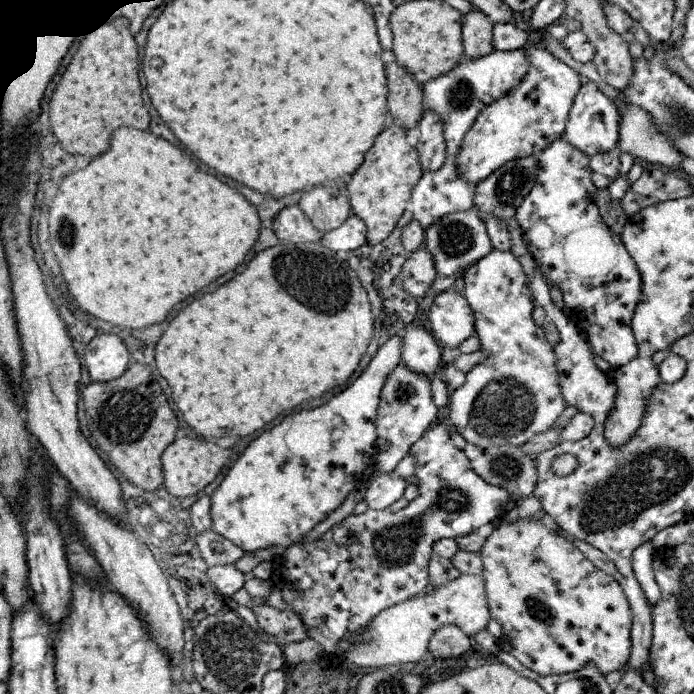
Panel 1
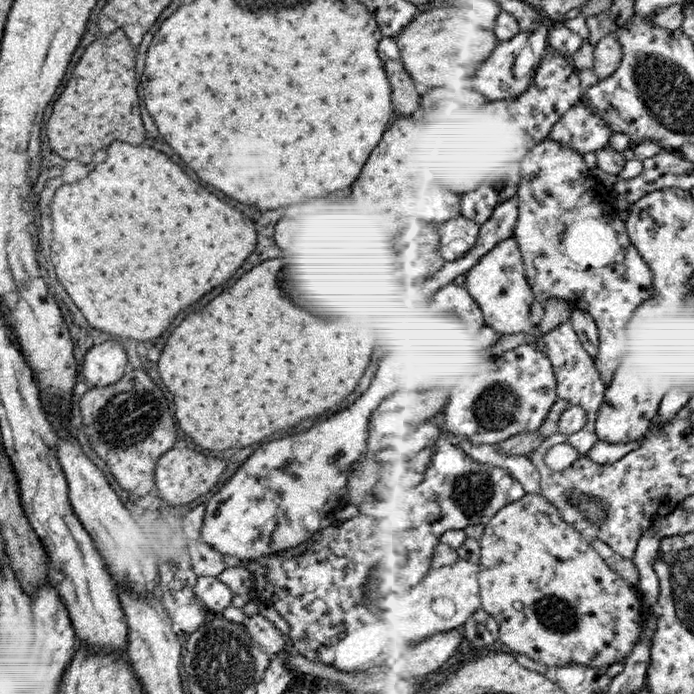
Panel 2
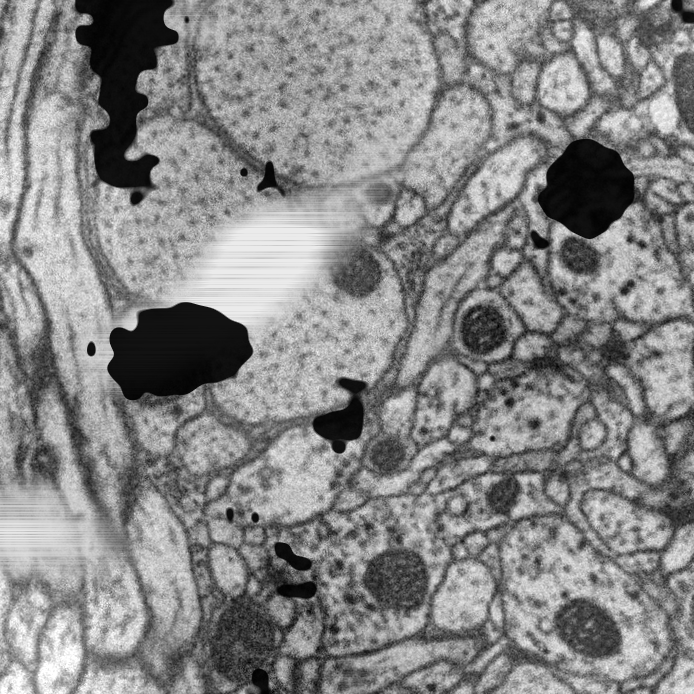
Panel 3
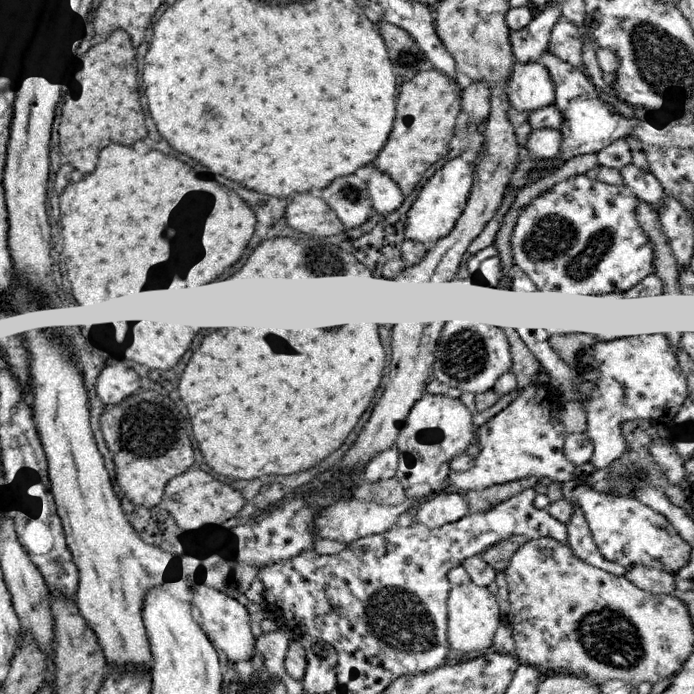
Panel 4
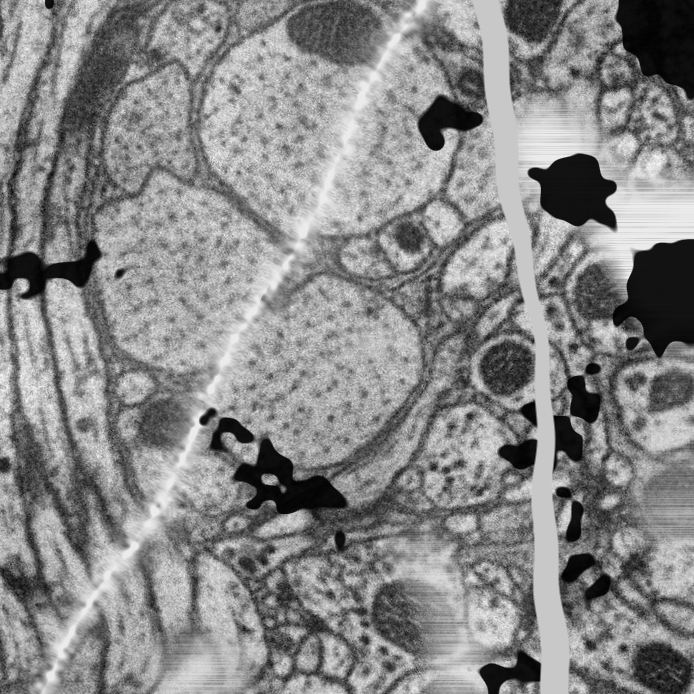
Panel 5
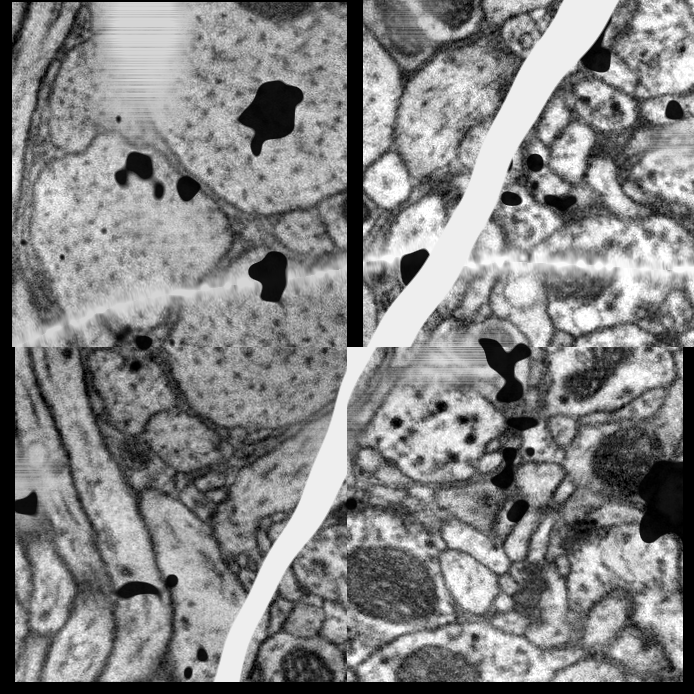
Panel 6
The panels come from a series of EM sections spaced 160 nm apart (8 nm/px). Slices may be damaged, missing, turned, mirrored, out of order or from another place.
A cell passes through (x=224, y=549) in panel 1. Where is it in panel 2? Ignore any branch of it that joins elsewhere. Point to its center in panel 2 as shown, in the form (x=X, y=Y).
(x=207, y=562)

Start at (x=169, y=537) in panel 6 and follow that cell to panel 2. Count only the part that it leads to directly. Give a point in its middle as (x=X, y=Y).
(x=213, y=594)

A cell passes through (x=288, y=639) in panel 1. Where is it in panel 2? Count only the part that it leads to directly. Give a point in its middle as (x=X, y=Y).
(x=266, y=634)

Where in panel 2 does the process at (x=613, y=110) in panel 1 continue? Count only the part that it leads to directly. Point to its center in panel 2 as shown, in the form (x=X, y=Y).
(x=580, y=129)

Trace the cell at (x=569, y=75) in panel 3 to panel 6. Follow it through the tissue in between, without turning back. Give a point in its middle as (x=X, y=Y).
(x=570, y=154)

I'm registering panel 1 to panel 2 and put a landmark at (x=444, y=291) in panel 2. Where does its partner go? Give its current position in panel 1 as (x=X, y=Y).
(x=444, y=301)

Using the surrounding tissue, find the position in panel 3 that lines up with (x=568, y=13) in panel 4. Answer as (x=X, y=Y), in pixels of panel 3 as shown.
(x=621, y=34)

